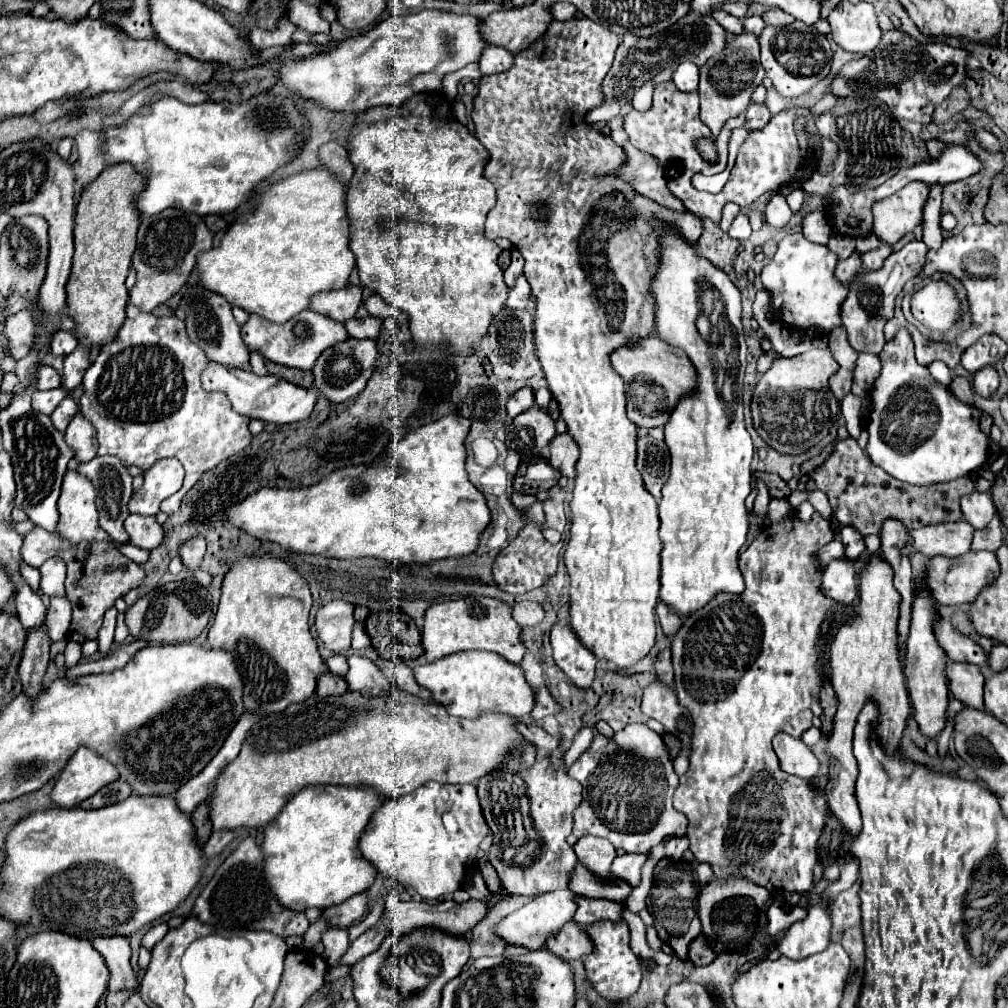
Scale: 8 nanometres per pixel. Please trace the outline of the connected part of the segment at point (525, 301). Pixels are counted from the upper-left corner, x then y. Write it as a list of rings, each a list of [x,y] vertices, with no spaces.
[[[519,274],[517,280],[515,280],[515,286],[509,290],[505,302],[513,302],[511,304],[513,308],[525,308],[525,306],[529,306],[529,296],[531,296],[529,282],[525,280],[523,274]]]

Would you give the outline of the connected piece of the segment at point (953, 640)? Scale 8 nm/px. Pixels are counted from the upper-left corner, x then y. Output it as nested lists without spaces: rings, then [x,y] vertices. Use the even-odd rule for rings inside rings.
[[[937,618],[933,624],[933,632],[937,636],[939,646],[943,646],[943,650],[947,652],[947,656],[951,660],[959,660],[959,662],[971,662],[977,664],[985,674],[989,674],[989,666],[987,666],[987,654],[983,652],[983,648],[973,642],[971,638],[959,634],[949,620],[945,618]]]

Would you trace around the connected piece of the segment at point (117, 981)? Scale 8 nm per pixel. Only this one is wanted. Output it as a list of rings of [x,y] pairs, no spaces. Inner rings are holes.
[[[95,938],[93,946],[99,950],[99,954],[105,958],[105,964],[111,972],[109,978],[109,990],[119,992],[119,990],[139,990],[139,978],[133,972],[129,958],[131,958],[131,948],[129,948],[129,938]]]

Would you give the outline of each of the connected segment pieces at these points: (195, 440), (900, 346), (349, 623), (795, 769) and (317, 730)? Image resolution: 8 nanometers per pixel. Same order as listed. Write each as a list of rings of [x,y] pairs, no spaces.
[[[129,304],[129,306],[127,306],[127,320],[125,320],[123,328],[119,330],[117,338],[115,338],[113,342],[105,344],[105,346],[99,350],[97,360],[87,368],[85,378],[83,378],[85,396],[81,396],[79,406],[81,406],[81,414],[85,416],[85,420],[89,420],[89,422],[95,426],[95,430],[97,430],[97,444],[99,444],[97,456],[107,456],[107,454],[109,454],[109,456],[117,456],[125,466],[131,466],[131,464],[133,464],[133,466],[139,466],[141,470],[151,468],[151,466],[153,466],[157,460],[161,460],[161,458],[179,458],[179,462],[185,466],[187,476],[185,476],[183,488],[181,488],[177,494],[173,494],[173,496],[169,496],[169,498],[165,498],[165,500],[161,502],[161,510],[167,512],[167,514],[173,514],[173,512],[179,510],[181,500],[183,500],[183,496],[187,494],[187,490],[189,490],[207,470],[215,468],[221,460],[225,460],[225,458],[229,458],[229,456],[241,452],[241,450],[247,448],[249,442],[251,442],[249,418],[247,418],[247,416],[241,416],[239,412],[235,412],[235,410],[231,408],[231,402],[227,400],[225,394],[221,394],[221,392],[205,392],[205,390],[203,390],[199,376],[201,376],[201,372],[203,372],[205,366],[207,366],[207,356],[205,356],[205,352],[203,352],[197,344],[193,344],[193,342],[189,340],[189,336],[187,336],[187,332],[185,332],[185,322],[183,322],[183,320],[179,320],[177,316],[163,316],[163,318],[157,318],[155,314],[147,314],[147,312],[139,310],[139,308],[135,308],[133,304]]]
[[[899,330],[893,336],[893,340],[883,346],[879,358],[881,358],[881,372],[869,392],[869,398],[871,398],[871,410],[869,410],[869,422],[867,422],[869,444],[865,452],[869,454],[871,462],[883,468],[893,478],[913,486],[949,482],[981,468],[987,460],[987,436],[979,428],[981,410],[975,406],[963,404],[949,392],[949,388],[933,380],[927,366],[921,366],[915,360],[913,340],[909,332]]]
[[[331,600],[317,610],[317,636],[333,654],[347,654],[351,650],[351,630],[355,624],[353,604],[347,600]]]
[[[777,734],[773,740],[773,746],[775,746],[777,758],[781,760],[781,768],[787,774],[795,774],[805,780],[817,774],[819,762],[809,750],[809,746],[803,744],[801,738],[793,738],[789,734]]]
[[[397,686],[387,698],[367,698],[359,692],[343,696],[311,696],[303,702],[289,704],[279,714],[263,716],[251,726],[239,756],[229,762],[213,782],[209,796],[209,818],[215,830],[257,828],[269,824],[281,808],[309,784],[335,784],[335,786],[371,786],[377,794],[397,798],[413,792],[427,780],[441,784],[475,784],[481,776],[495,770],[513,750],[521,748],[523,760],[533,764],[535,748],[515,730],[517,720],[507,714],[483,714],[475,720],[455,718],[447,714],[441,704],[433,700],[423,702]]]

